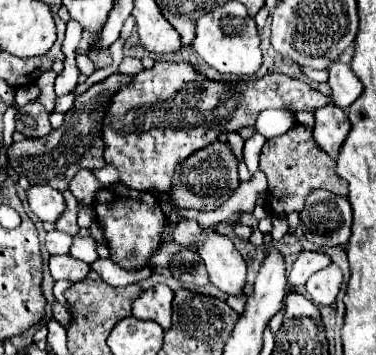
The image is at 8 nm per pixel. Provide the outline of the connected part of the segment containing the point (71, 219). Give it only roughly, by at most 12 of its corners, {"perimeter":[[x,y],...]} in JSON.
{"perimeter":[[71,190],[63,192],[67,212],[55,224],[59,232],[75,236],[77,226],[77,198]]}

